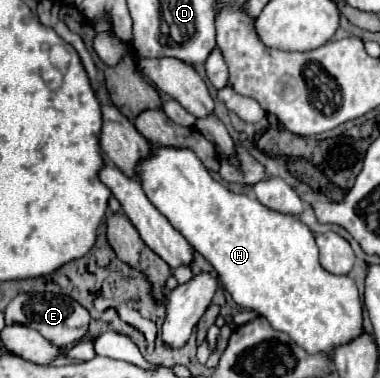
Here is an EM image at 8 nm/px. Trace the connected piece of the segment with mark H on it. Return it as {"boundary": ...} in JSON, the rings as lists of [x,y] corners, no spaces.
{"boundary":[[[152,145],[152,157],[140,161],[136,173],[152,205],[170,221],[176,231],[188,239],[188,243],[200,255],[212,263],[226,291],[240,307],[252,309],[266,317],[276,331],[288,333],[290,339],[310,355],[324,353],[332,357],[338,347],[358,339],[364,333],[362,303],[356,283],[348,275],[332,275],[318,265],[314,235],[304,223],[292,219],[290,215],[276,213],[244,193],[228,191],[222,183],[212,179],[208,169],[190,149]]]}

